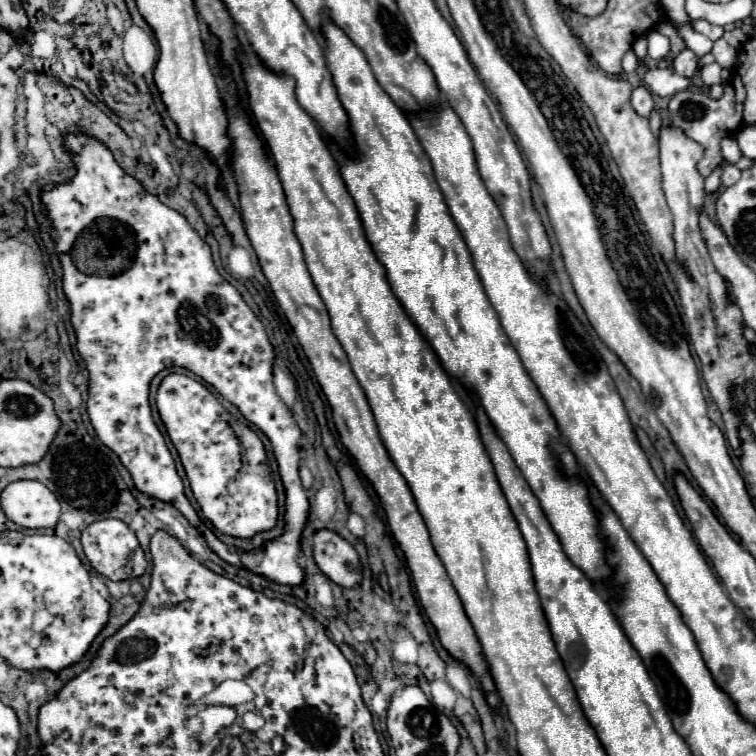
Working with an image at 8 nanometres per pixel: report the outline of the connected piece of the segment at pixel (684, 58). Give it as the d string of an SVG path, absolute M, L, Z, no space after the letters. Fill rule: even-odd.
M685 48L679 56L675 56L673 60L673 70L683 76L683 78L691 78L697 72L697 54L689 48Z

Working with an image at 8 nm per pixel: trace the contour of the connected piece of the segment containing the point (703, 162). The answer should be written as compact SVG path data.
M737 76L737 88L729 82L723 82L723 88L725 88L725 94L721 100L713 100L701 92L695 92L695 90L681 90L669 98L669 106L667 106L669 124L673 128L679 128L687 138L695 140L697 144L701 144L705 148L705 154L697 164L697 170L701 176L709 176L711 170L723 162L719 140L725 136L731 136L733 132L739 132L741 124L743 124L745 90L743 90L739 76Z

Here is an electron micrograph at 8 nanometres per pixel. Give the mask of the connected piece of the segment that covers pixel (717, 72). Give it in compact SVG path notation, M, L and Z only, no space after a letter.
M707 64L707 66L703 66L699 72L701 72L701 80L703 80L707 86L721 84L721 66L719 66L719 64Z

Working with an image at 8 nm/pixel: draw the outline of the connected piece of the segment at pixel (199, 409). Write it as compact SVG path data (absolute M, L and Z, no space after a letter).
M185 374L165 376L155 402L203 516L219 532L239 538L271 530L277 522L277 494L259 436L227 414L201 382Z

